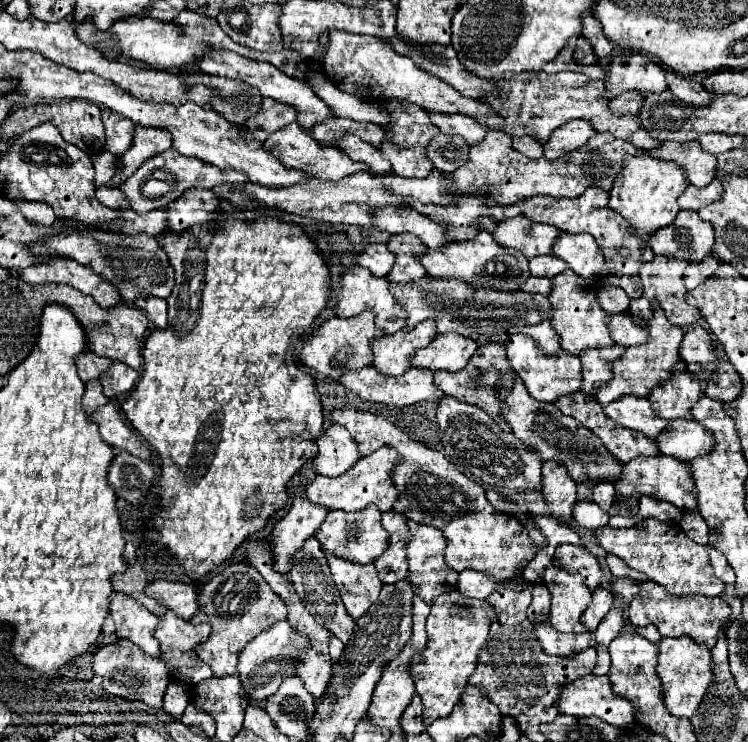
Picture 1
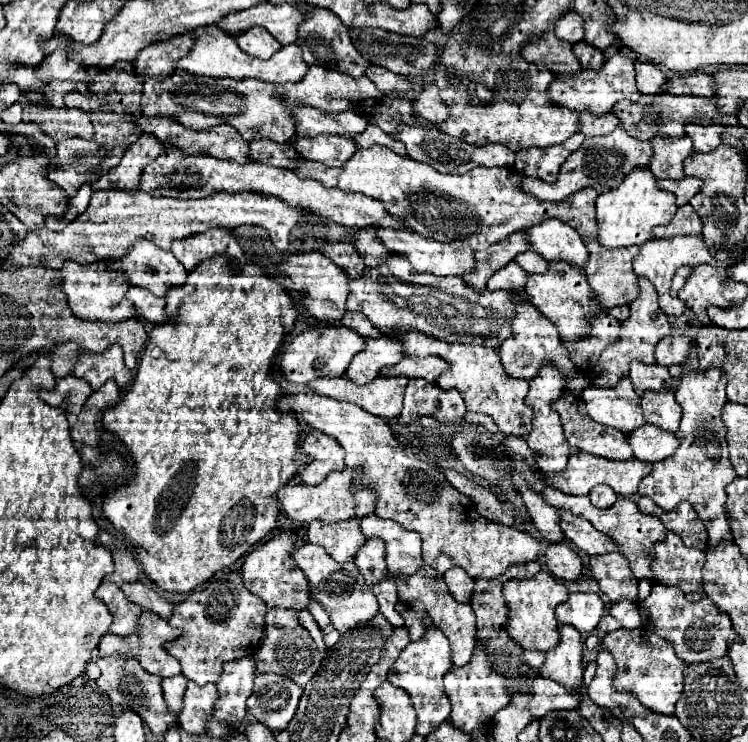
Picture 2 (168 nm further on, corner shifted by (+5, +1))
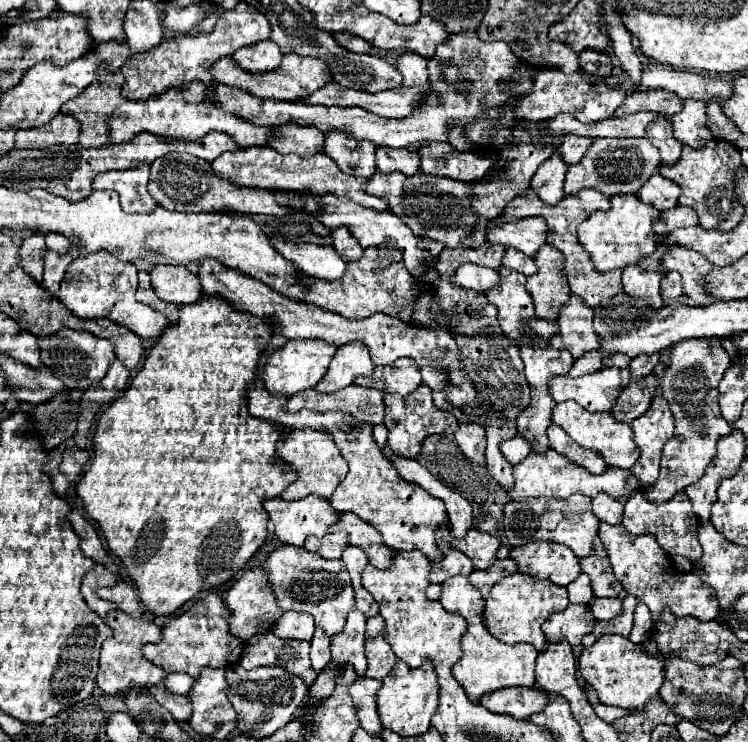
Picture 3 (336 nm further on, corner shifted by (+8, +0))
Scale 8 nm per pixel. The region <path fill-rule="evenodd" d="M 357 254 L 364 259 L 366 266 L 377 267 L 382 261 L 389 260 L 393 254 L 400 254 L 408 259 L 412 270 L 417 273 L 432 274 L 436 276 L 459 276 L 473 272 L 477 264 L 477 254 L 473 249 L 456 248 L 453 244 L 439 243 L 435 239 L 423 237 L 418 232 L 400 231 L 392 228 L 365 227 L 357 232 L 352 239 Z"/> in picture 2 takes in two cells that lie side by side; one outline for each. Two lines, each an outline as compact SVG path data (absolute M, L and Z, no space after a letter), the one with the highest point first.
M375 226L365 227L357 232L352 239L353 245L356 246L357 254L364 259L366 266L377 267L382 261L389 260L392 253L380 242L377 236Z
M380 227L377 228L377 236L389 252L406 257L412 266L412 270L416 270L420 274L463 277L466 273L473 272L477 264L477 254L473 249L468 247L456 248L453 244L439 243L435 239L423 237L415 231L400 231Z

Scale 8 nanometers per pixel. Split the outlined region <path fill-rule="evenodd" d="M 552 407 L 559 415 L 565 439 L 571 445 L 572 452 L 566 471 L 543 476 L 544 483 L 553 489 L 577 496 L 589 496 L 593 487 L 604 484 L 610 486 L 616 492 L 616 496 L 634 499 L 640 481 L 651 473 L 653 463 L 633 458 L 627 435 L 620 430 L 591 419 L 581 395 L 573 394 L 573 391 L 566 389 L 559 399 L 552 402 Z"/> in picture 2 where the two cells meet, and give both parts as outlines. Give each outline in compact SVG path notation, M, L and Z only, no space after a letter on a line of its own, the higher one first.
M566 389L562 392L559 399L552 402L552 407L559 415L565 439L568 440L568 444L571 445L572 449L585 451L592 455L599 455L599 457L605 459L624 461L631 457L627 435L621 433L620 430L604 426L602 423L597 423L591 419L581 395L573 394L573 391Z
M572 449L566 471L561 472L561 474L543 476L543 478L544 483L553 487L553 489L559 489L559 491L569 495L589 496L590 490L593 487L604 484L610 486L616 492L616 496L634 499L640 481L650 474L652 469L652 462L641 461L632 456L628 460L620 461L601 458L599 455L592 455L585 451Z

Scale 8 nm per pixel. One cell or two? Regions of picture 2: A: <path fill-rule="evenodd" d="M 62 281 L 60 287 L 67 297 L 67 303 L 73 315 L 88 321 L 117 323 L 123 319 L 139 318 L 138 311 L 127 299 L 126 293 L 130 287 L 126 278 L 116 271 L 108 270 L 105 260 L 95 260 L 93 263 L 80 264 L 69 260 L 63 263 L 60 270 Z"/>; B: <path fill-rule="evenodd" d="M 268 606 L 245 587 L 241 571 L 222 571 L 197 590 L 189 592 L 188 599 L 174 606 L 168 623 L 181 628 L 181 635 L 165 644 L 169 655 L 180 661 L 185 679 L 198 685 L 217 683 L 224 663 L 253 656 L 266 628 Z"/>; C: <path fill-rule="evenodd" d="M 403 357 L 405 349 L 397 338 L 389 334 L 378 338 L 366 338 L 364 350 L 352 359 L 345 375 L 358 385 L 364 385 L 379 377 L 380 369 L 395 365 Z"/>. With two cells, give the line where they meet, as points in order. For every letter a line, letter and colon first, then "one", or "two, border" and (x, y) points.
A: one
B: one
C: one

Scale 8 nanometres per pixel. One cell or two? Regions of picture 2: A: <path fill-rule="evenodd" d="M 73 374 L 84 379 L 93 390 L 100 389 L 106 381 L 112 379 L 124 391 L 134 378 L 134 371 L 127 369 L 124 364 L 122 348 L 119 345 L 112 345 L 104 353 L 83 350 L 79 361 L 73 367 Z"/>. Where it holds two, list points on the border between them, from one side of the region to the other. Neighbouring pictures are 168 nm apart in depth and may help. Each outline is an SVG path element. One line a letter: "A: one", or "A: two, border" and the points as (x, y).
A: one

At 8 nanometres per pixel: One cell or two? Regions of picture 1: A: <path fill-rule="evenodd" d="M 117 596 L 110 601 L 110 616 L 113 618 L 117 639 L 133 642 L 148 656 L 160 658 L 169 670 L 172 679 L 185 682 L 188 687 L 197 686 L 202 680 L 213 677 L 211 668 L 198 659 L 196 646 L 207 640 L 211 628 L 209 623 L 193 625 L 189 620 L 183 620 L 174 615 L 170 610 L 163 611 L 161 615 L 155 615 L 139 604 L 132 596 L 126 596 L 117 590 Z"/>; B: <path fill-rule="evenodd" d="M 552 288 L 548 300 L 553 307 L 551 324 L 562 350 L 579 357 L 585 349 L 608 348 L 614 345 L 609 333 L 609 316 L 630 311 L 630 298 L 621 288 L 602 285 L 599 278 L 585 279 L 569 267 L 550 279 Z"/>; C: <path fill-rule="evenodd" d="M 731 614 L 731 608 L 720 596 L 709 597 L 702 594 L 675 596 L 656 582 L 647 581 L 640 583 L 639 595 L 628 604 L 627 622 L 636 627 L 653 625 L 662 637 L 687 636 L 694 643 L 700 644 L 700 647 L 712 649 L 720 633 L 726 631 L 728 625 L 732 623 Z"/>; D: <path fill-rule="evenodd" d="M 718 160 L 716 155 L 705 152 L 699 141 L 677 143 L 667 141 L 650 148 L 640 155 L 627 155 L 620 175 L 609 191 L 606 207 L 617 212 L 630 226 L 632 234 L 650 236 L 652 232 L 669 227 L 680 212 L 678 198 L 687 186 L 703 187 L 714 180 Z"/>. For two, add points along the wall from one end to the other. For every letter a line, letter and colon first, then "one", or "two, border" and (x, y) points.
A: two, border (158, 615), (153, 635), (159, 644), (159, 657)
B: two, border (601, 286), (596, 291), (596, 300), (600, 307), (609, 315)
C: one
D: two, border (646, 151), (654, 158), (675, 163), (684, 173), (685, 179), (690, 184)

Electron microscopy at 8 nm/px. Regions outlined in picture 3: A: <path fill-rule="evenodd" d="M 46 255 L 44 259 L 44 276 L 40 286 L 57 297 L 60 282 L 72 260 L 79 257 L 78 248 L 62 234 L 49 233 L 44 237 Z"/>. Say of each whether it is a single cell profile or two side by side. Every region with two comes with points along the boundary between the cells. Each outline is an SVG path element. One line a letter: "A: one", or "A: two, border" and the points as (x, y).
A: two, border (71, 242), (69, 251), (66, 254), (59, 254), (48, 249)

